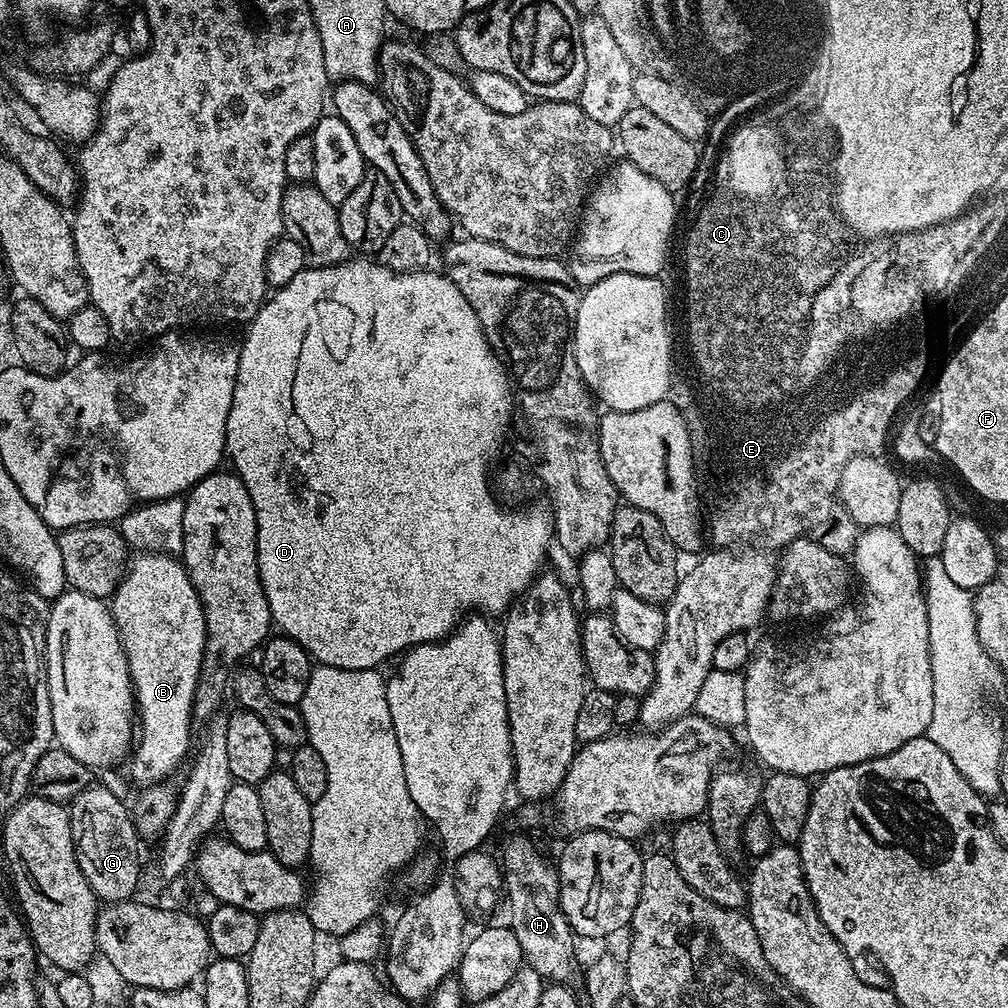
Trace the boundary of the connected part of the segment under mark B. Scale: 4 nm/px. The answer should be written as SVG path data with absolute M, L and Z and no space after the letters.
M137 551L127 561L126 571L120 579L120 583L116 585L116 591L110 597L110 607L112 617L116 623L116 629L120 631L120 641L124 647L126 654L126 662L130 670L130 678L132 679L132 687L134 689L134 708L138 713L138 739L135 741L134 747L130 752L130 759L127 761L128 772L136 780L144 780L140 782L164 782L169 779L168 776L184 759L187 761L190 756L188 747L192 744L192 727L194 721L192 719L192 703L194 702L194 690L198 686L198 674L202 666L202 658L204 657L204 643L206 642L206 622L204 621L204 607L200 601L200 595L194 590L194 586L188 577L188 571L184 568L183 563L175 555L164 555L160 552Z

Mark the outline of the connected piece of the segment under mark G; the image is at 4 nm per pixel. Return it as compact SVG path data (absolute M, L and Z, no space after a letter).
M91 784L79 791L69 803L68 809L76 861L87 882L90 883L90 888L94 890L97 899L103 903L116 903L131 899L137 891L142 868L138 862L140 839L136 833L136 826L132 821L129 807L126 804L124 806L110 789Z

